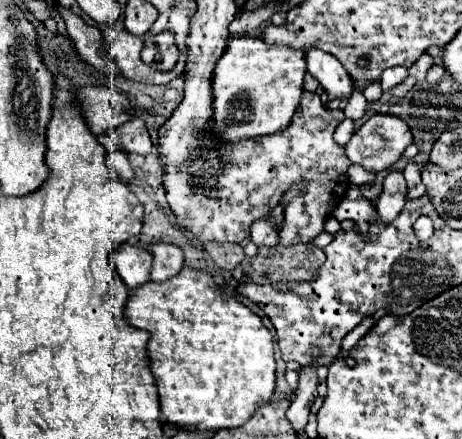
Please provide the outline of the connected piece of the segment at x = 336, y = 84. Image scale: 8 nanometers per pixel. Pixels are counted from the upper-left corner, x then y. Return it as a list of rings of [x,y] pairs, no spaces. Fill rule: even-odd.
[[[306,48],[304,52],[306,52],[308,72],[322,84],[330,100],[348,98],[352,94],[350,76],[334,54],[324,52],[320,48]]]

